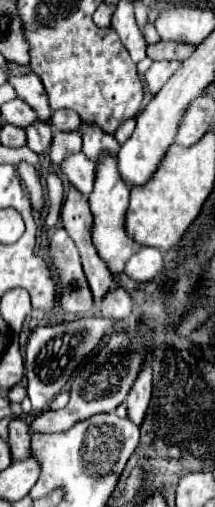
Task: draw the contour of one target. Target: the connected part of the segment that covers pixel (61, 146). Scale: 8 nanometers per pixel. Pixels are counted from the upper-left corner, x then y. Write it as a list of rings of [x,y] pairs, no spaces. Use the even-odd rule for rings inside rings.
[[[55,132],[49,158],[53,164],[61,164],[67,156],[81,152],[81,132]]]

